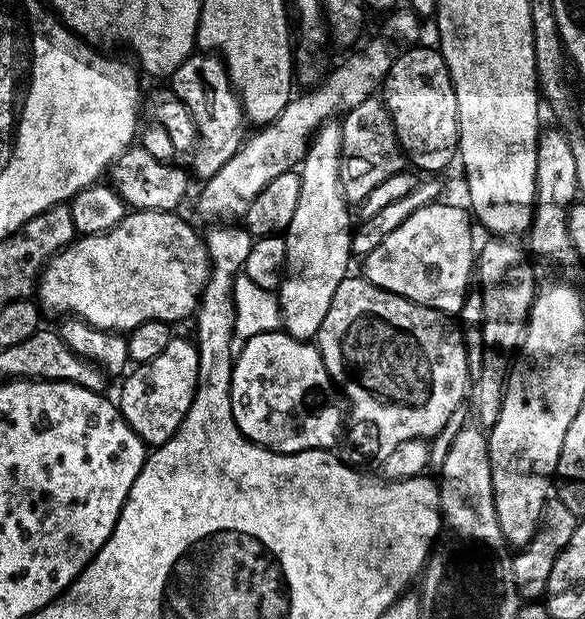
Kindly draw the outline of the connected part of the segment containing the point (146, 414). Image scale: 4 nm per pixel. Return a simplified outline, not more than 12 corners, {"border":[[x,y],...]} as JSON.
{"border":[[175,336],[121,386],[119,409],[146,447],[193,403],[196,345]]}

